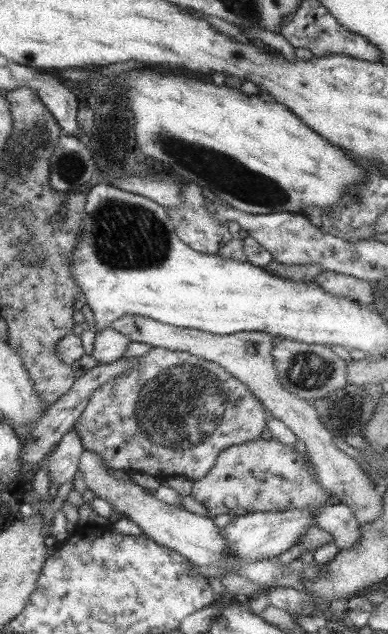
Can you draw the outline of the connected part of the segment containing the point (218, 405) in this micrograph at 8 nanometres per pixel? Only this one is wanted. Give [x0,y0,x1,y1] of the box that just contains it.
[73,347,268,481]

